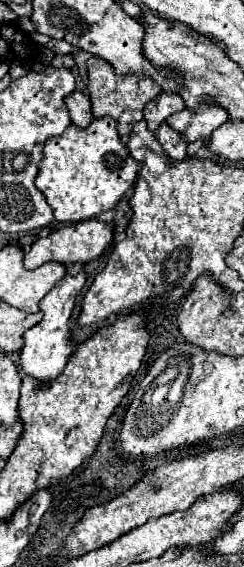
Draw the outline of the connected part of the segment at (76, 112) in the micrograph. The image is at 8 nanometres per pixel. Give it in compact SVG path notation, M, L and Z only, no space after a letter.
M73 91L73 95L67 95L67 97L65 97L65 105L67 105L67 109L69 109L71 123L73 123L75 127L85 129L85 127L93 121L89 97L85 97L83 93Z

